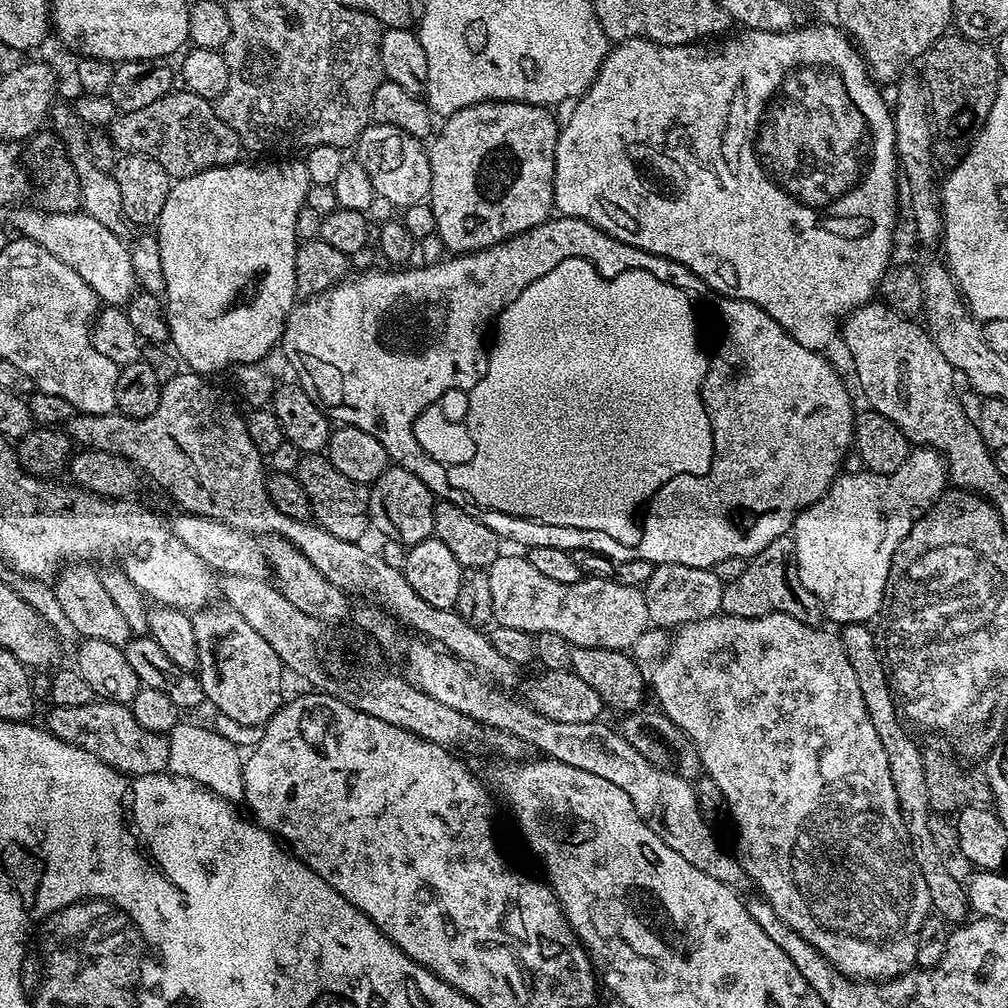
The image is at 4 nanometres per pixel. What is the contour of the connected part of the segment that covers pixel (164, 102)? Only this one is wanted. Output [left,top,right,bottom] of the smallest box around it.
[110,90,242,180]

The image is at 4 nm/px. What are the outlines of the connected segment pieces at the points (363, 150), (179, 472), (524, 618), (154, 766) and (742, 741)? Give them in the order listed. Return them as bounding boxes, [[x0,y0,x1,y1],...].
[[354,122,430,210],[66,370,518,690],[486,554,650,652],[42,699,168,777],[650,612,932,982]]

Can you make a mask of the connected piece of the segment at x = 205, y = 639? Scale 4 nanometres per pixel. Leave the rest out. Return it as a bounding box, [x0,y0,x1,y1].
[191,606,285,726]

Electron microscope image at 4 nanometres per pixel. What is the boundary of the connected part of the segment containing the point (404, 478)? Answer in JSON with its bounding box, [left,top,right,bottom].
[368,466,437,546]

